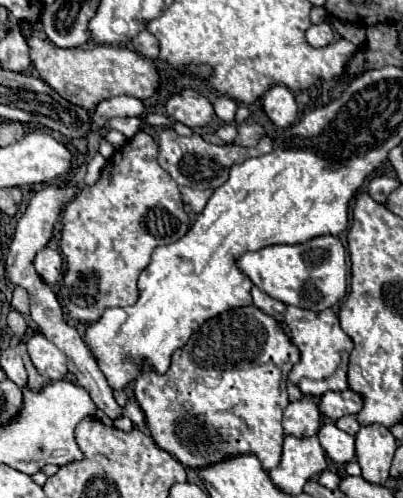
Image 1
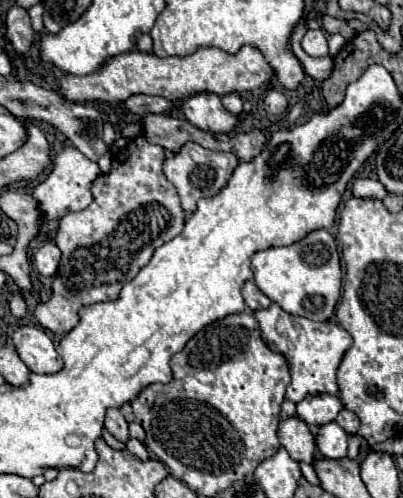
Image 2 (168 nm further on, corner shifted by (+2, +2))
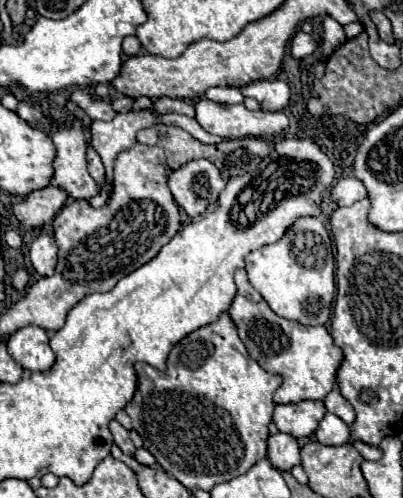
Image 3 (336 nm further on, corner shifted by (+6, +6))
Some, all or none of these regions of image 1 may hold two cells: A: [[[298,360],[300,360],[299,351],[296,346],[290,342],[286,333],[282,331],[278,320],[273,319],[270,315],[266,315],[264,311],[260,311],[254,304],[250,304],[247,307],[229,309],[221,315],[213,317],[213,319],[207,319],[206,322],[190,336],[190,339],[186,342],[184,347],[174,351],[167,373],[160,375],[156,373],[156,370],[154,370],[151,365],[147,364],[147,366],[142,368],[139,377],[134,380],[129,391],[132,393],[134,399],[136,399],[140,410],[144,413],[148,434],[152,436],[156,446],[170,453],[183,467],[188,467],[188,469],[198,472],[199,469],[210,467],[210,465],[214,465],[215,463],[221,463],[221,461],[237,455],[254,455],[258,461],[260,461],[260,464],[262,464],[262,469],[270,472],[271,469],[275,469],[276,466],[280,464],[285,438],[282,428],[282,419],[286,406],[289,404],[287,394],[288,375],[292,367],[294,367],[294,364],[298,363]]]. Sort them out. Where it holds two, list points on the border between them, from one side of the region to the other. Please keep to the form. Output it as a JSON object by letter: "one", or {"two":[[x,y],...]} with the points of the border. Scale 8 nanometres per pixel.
{"A":"one"}

